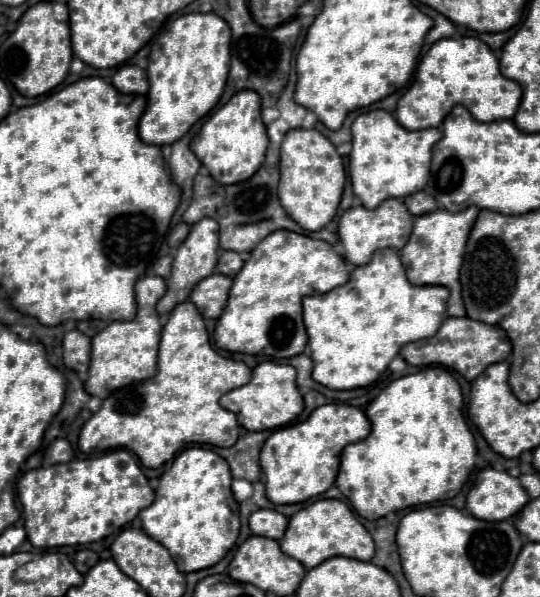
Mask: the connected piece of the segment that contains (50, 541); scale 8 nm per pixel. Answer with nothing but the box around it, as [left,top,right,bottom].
[18,450,154,548]

